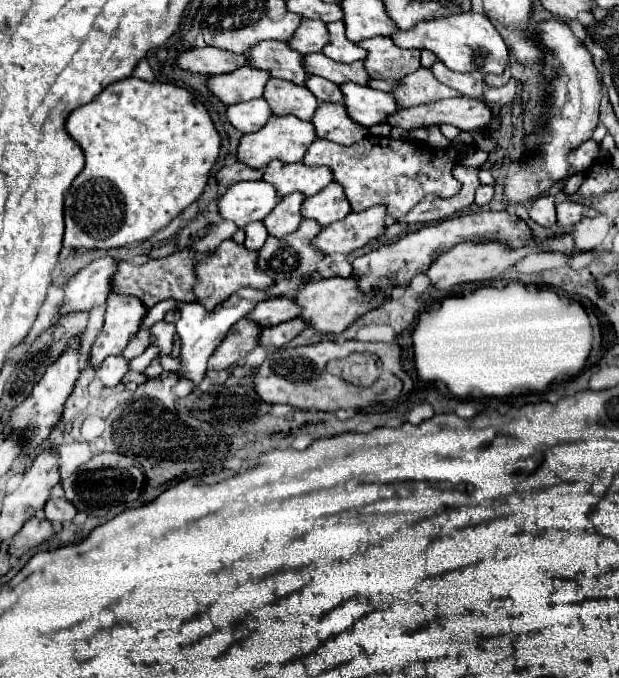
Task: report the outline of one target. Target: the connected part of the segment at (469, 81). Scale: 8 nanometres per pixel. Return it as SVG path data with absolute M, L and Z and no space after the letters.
M436 60L432 66L432 74L436 76L436 80L458 90L462 96L474 98L474 100L484 100L486 84L484 84L484 76L480 72L452 72L440 60Z

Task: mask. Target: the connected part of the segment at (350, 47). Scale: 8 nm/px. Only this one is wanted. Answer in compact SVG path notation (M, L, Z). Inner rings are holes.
M332 22L326 28L330 34L330 42L324 46L322 54L332 58L334 62L342 62L342 64L350 64L350 62L362 60L366 56L366 50L362 50L354 42L348 42L348 38L344 36L344 22Z

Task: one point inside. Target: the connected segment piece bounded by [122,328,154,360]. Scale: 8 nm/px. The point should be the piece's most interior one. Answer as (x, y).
(143, 339)

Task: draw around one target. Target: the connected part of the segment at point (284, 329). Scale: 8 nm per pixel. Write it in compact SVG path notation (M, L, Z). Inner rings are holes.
M294 318L276 326L264 328L260 334L260 344L262 346L272 346L272 348L282 348L286 346L292 338L296 338L304 328L308 328L308 322L302 318Z

